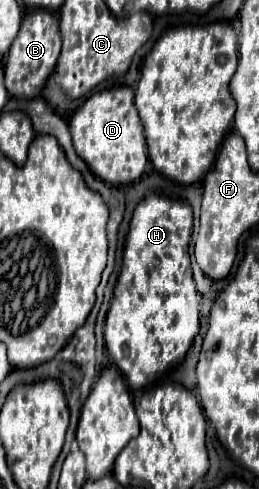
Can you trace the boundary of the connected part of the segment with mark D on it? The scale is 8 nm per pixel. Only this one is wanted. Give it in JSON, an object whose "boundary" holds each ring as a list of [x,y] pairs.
{"boundary":[[[129,86],[109,88],[93,94],[71,118],[69,130],[77,156],[85,160],[91,172],[113,186],[139,180],[147,166],[145,130],[135,108],[135,92]]]}

